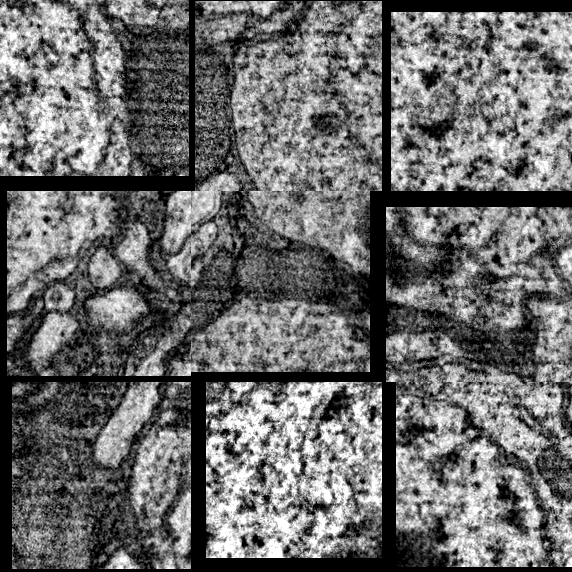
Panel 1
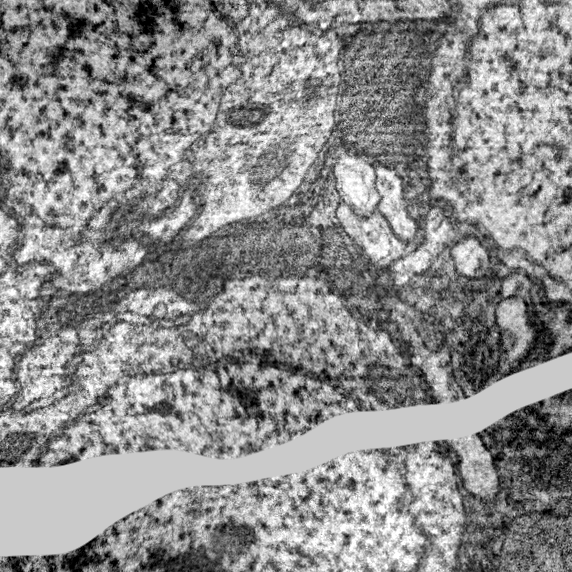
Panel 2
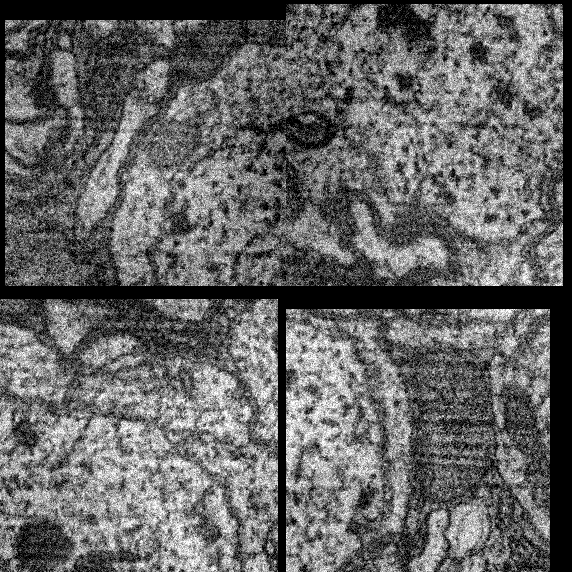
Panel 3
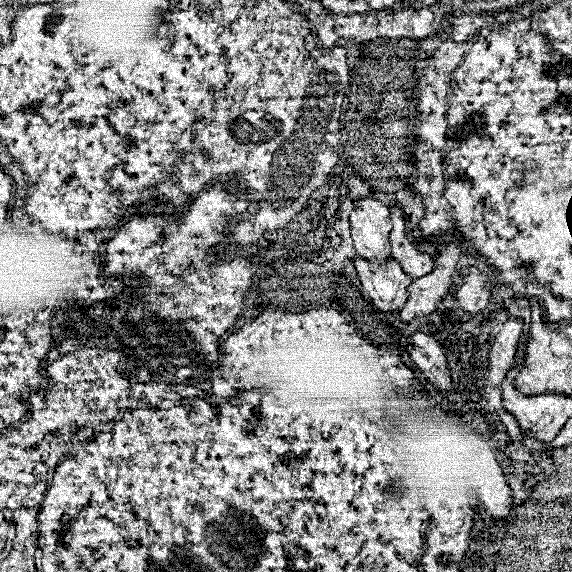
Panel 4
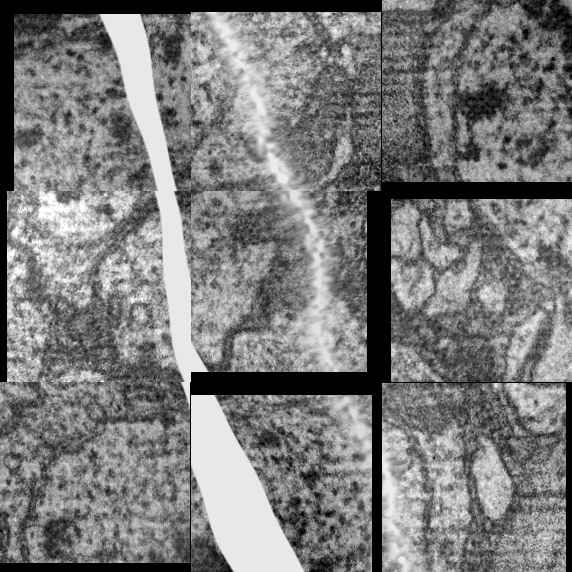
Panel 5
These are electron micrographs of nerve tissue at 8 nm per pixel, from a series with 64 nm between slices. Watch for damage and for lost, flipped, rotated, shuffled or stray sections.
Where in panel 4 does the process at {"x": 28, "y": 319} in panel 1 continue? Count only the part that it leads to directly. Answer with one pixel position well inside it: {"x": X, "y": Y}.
{"x": 568, "y": 360}

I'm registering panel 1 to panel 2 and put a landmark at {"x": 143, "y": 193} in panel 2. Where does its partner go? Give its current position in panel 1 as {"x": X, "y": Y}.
{"x": 427, "y": 232}

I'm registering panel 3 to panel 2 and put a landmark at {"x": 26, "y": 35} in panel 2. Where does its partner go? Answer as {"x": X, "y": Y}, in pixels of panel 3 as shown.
{"x": 529, "y": 63}

